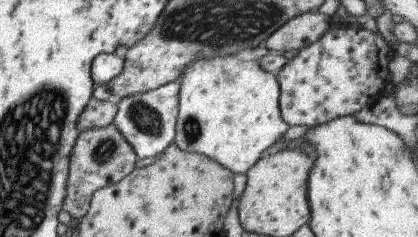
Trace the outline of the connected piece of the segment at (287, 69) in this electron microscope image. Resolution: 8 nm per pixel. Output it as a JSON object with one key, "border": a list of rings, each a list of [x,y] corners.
{"border":[[[333,25],[309,46],[299,50],[277,72],[278,107],[283,122],[289,125],[319,126],[343,114],[355,114],[361,108],[375,104],[389,88],[387,63],[392,57],[390,46],[368,29]]]}

